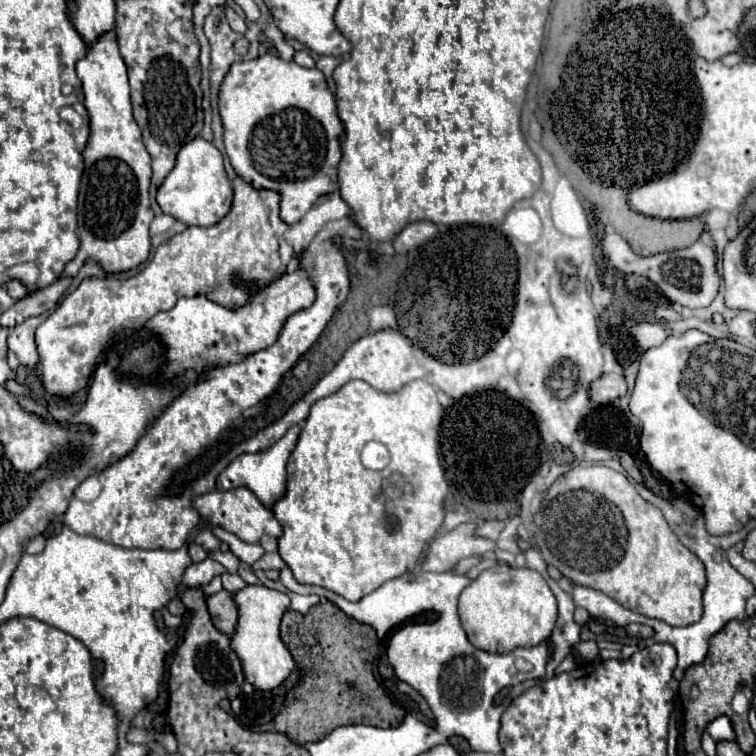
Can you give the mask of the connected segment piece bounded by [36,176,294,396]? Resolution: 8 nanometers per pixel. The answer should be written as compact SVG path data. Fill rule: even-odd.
M240 176L232 180L232 188L232 210L220 222L208 228L188 226L184 232L174 234L156 248L150 264L132 278L84 278L38 326L36 346L40 352L40 374L50 394L70 396L86 388L90 374L116 334L140 330L154 314L170 310L180 296L206 294L210 300L234 308L246 304L254 288L286 272L294 250L284 238L290 226L280 220L280 192L252 188L252 184ZM236 278L242 286L236 286Z

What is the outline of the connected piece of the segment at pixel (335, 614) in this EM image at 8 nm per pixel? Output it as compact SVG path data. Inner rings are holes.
M324 600L312 606L306 616L288 610L280 624L280 638L292 652L302 678L286 692L284 712L260 726L262 730L280 732L294 744L308 744L322 740L330 730L346 724L390 728L402 722L404 710L392 704L374 678L372 666L380 642L370 626L348 618L336 604Z

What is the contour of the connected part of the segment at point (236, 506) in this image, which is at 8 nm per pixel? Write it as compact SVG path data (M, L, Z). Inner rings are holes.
M248 488L212 490L212 492L206 492L206 494L194 496L192 508L198 510L200 518L206 520L208 524L218 526L218 528L224 528L224 530L236 534L240 540L250 542L250 544L258 544L258 540L260 540L264 534L270 534L270 536L276 536L276 538L282 534L282 526L280 526L280 522L274 518L272 510L264 508L264 506L258 502L258 498L256 498Z

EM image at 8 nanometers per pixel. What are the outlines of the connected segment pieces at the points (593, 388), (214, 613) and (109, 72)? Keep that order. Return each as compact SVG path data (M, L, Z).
M604 374L588 386L588 394L590 394L590 400L598 404L614 402L616 398L626 394L626 380L620 374Z
M220 590L218 594L206 598L206 606L208 606L208 612L212 616L212 624L220 632L230 636L234 632L234 626L238 620L238 612L236 612L236 606L232 602L232 594L226 590Z
M108 30L100 34L92 46L88 48L86 56L76 64L78 78L84 86L84 106L90 114L90 140L84 150L86 170L82 174L80 196L78 196L78 236L80 236L80 250L72 262L66 264L60 278L68 276L74 278L86 260L96 260L106 272L124 272L130 268L140 266L146 262L150 254L150 222L154 218L150 210L148 186L152 178L150 154L142 142L142 132L132 118L132 104L130 104L130 88L128 88L128 74L124 58L120 56L118 36L116 30Z

